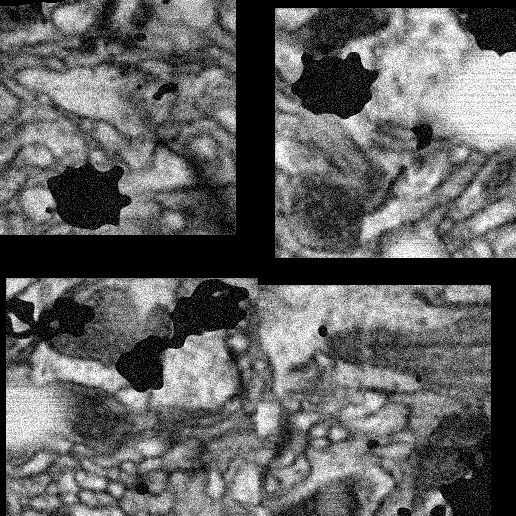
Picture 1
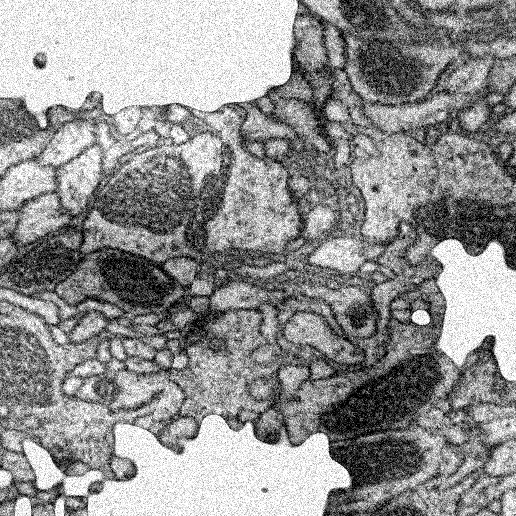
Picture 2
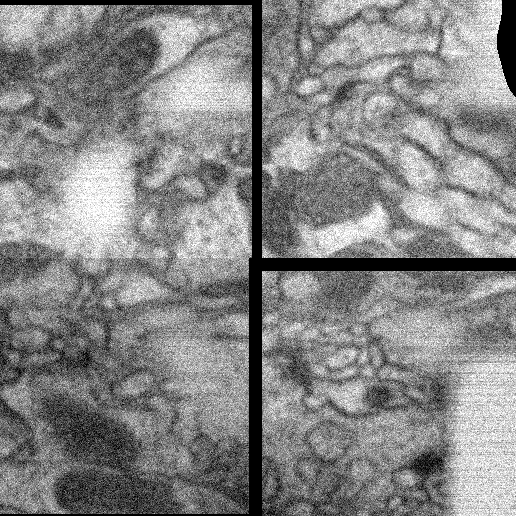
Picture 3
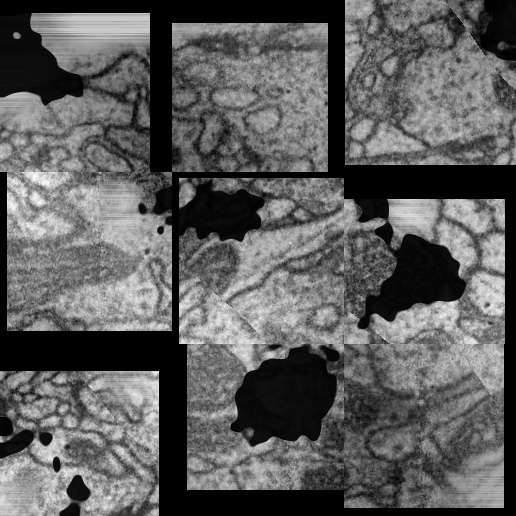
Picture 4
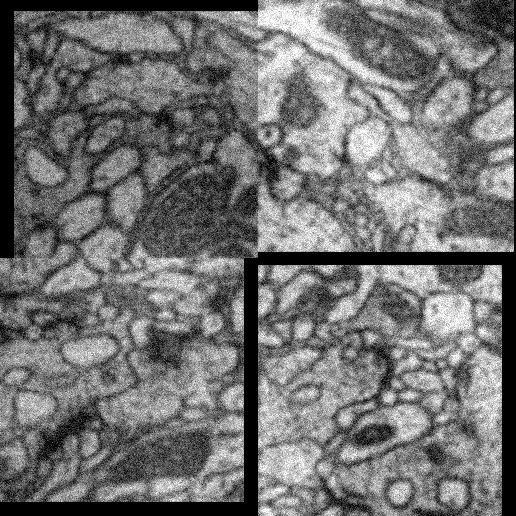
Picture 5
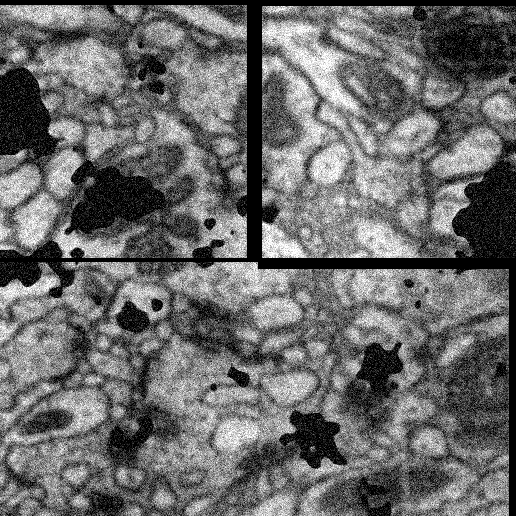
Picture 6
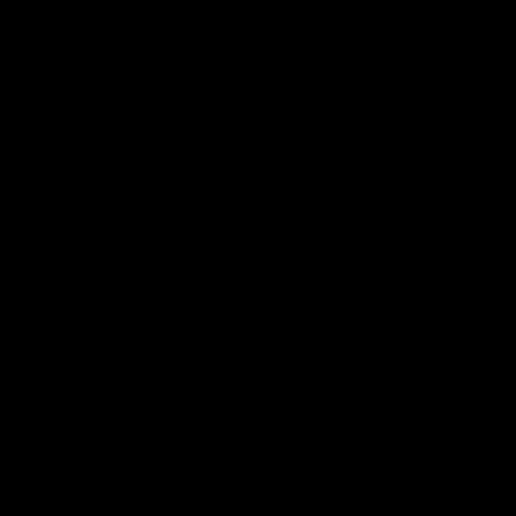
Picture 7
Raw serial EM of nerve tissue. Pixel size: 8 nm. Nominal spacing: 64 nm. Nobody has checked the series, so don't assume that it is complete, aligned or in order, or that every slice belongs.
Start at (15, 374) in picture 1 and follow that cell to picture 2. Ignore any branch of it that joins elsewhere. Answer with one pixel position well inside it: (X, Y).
(39, 271)

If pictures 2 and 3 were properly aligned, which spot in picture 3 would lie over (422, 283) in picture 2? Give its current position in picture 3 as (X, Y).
(51, 319)

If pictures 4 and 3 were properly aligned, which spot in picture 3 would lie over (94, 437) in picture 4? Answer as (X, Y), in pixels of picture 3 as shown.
(396, 384)

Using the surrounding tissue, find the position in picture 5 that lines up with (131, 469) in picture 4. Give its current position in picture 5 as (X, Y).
(340, 453)

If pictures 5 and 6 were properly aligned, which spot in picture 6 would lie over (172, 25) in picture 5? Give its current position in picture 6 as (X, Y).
(120, 9)

